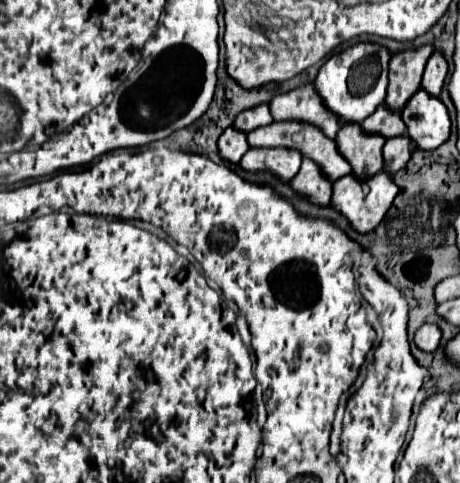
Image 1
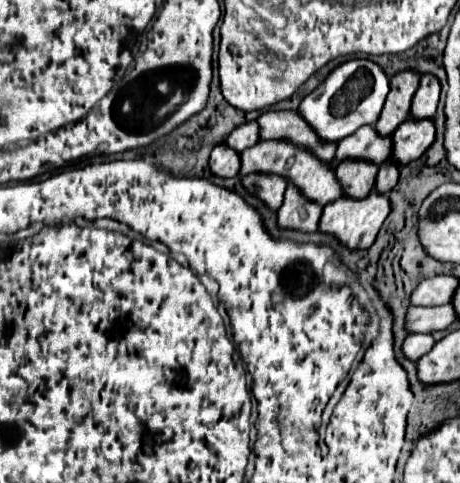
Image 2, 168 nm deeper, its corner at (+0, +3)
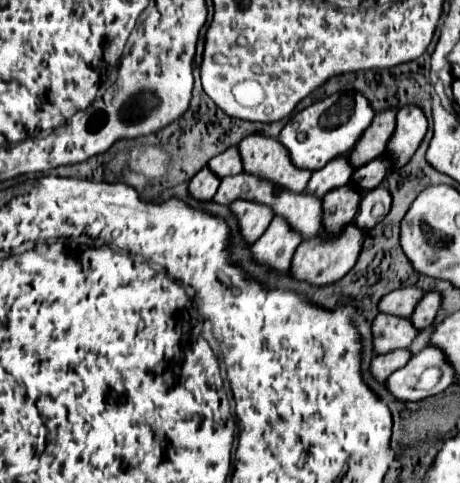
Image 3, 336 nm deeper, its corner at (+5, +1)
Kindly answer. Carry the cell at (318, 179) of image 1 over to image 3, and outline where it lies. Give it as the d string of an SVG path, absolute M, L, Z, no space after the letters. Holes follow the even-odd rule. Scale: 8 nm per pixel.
M274 218L268 230L254 242L252 254L258 262L274 266L278 272L284 272L290 268L292 254L296 252L296 246L300 242L300 234L296 234L292 226L288 226L282 218Z

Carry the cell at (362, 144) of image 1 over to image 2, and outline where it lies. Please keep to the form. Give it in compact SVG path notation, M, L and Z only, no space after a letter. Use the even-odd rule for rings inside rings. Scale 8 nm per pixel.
M345 160L343 164L339 164L339 168L335 170L337 182L341 184L343 196L349 196L353 200L361 200L367 198L369 192L375 186L375 176L377 176L377 166L363 162L363 160Z

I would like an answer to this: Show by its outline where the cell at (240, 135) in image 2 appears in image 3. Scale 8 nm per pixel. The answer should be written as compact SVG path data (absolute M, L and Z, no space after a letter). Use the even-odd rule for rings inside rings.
M230 146L230 148L224 150L222 154L214 156L214 158L208 162L208 166L210 166L212 170L216 170L216 174L218 174L220 178L224 178L224 176L228 176L228 174L240 172L240 170L242 170L242 156L240 156L238 146Z

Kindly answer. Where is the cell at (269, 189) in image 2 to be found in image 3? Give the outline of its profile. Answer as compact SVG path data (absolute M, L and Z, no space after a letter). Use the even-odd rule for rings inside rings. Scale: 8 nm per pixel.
M240 198L232 202L230 208L238 216L238 224L246 242L256 242L274 218L272 210L268 210L268 206L260 206L260 202L246 202Z

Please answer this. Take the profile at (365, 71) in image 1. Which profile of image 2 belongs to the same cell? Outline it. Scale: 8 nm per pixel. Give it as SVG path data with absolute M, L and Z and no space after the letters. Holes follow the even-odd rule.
M349 60L335 68L327 80L303 98L299 104L301 118L313 128L321 142L339 142L365 124L375 124L379 120L385 96L389 92L389 78L371 60Z

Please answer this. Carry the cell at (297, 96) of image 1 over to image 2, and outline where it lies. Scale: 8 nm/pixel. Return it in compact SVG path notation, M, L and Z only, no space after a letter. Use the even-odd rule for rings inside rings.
M265 112L257 118L259 124L259 140L287 140L297 148L307 150L321 162L329 162L335 156L335 144L321 144L317 136L313 136L309 124L297 116L297 112Z

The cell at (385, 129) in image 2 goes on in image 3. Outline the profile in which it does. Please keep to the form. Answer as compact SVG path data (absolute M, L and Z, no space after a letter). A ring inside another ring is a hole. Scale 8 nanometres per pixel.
M382 110L374 116L372 124L350 154L352 166L364 166L384 152L384 146L388 146L388 138L392 138L392 130L396 128L396 112L398 110Z

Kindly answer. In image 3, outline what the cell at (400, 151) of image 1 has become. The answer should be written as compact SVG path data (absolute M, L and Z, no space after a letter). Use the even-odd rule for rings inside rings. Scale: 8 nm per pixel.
M386 184L368 190L362 196L362 202L360 202L360 210L358 210L358 216L356 216L356 226L368 228L368 230L374 228L388 214L390 204L392 204L392 196L388 194Z

